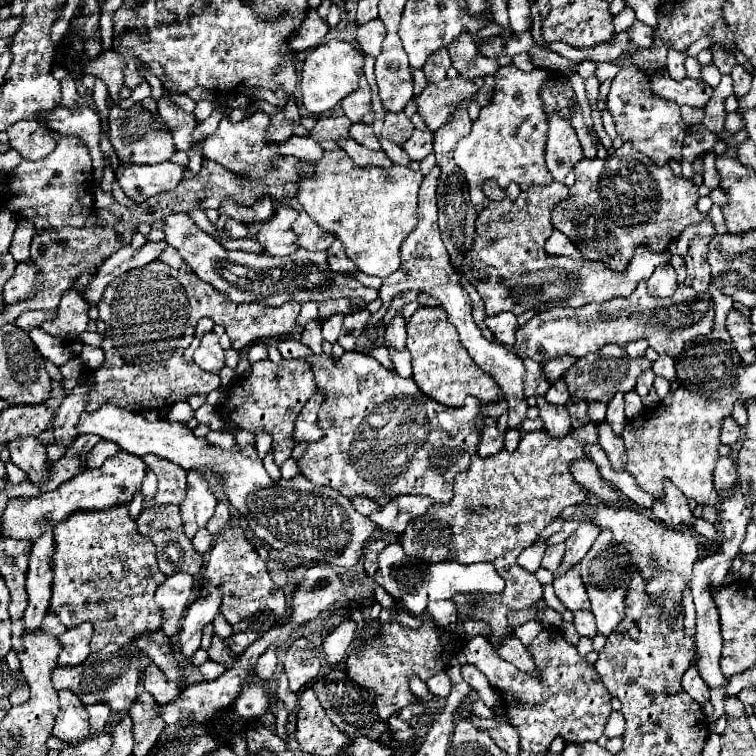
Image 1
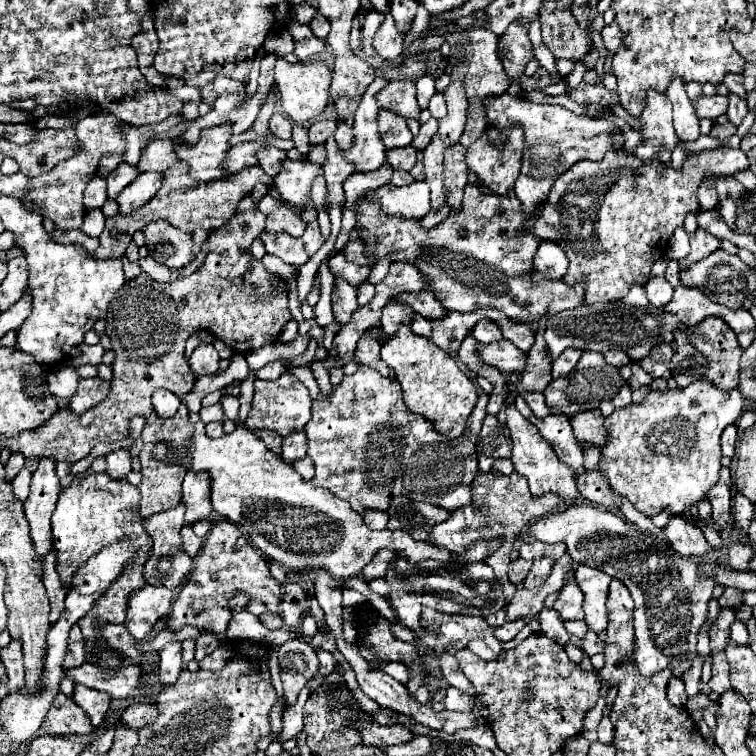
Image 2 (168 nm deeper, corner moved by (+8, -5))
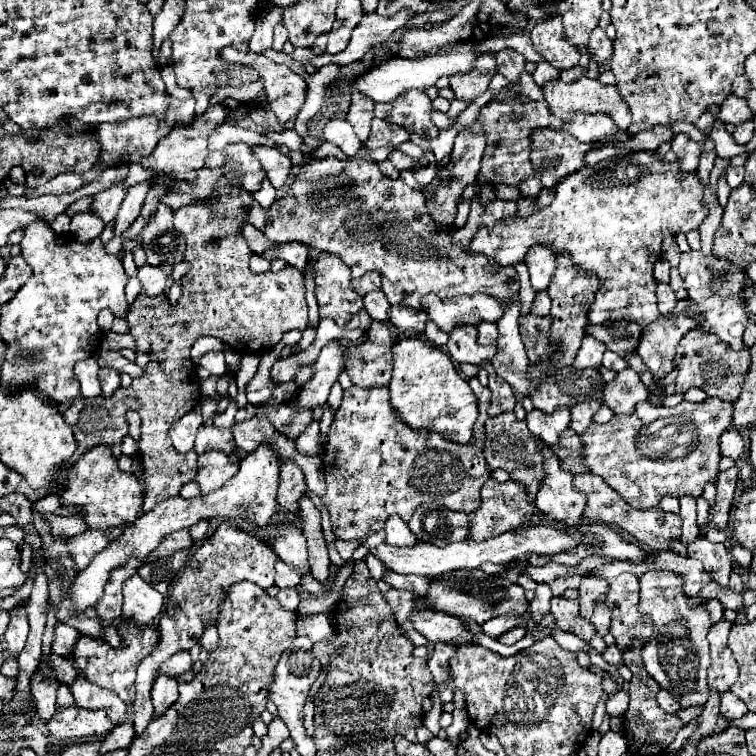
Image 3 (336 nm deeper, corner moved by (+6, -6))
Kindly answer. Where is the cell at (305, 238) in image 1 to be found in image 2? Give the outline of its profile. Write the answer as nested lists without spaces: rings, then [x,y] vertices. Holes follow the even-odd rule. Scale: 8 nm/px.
[[[261,232],[261,240],[265,244],[265,250],[277,258],[281,258],[287,264],[301,266],[309,260],[309,254],[305,250],[305,244],[301,238],[291,238],[289,234],[265,234]]]

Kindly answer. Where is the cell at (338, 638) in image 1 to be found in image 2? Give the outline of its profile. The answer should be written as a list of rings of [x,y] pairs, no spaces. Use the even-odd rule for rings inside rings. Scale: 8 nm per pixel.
[[[303,688],[299,692],[299,698],[295,702],[295,706],[291,706],[285,714],[283,714],[283,732],[281,732],[281,742],[287,740],[287,738],[293,738],[299,734],[299,730],[303,730],[303,704],[307,700],[309,692],[307,688]]]

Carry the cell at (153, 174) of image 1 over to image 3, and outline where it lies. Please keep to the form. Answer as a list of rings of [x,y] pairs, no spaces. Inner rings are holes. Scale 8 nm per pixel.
[[[137,183],[129,187],[121,203],[121,211],[117,213],[117,219],[115,219],[115,235],[121,235],[123,231],[127,231],[133,219],[137,219],[137,215],[141,213],[143,201],[147,197],[147,191],[149,191],[149,183]]]

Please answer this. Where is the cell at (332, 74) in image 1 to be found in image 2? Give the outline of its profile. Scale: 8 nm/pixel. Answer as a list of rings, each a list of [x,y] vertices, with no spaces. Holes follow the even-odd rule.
[[[279,58],[275,64],[275,84],[281,92],[283,112],[297,124],[307,124],[307,122],[315,120],[327,106],[331,76],[333,76],[333,70],[329,68],[329,64],[325,60],[289,64],[283,58]]]

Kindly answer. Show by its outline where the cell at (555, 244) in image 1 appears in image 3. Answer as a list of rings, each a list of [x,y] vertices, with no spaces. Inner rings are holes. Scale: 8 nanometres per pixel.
[[[535,245],[525,255],[525,265],[531,273],[531,285],[535,291],[545,291],[549,287],[549,279],[557,267],[557,259],[553,257],[553,251],[549,251],[545,245]]]

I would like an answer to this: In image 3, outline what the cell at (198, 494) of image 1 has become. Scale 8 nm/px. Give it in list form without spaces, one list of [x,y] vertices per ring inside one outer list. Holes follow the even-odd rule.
[[[209,449],[199,455],[199,471],[195,481],[199,483],[201,495],[207,495],[215,489],[219,489],[225,481],[229,481],[239,467],[239,455],[233,453],[223,453]]]

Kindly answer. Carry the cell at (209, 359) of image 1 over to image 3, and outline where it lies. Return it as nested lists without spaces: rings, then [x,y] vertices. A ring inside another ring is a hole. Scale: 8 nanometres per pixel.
[[[215,351],[205,353],[205,355],[201,357],[199,365],[201,365],[209,375],[223,375],[223,373],[225,373],[225,369],[227,369],[223,353],[215,353]]]

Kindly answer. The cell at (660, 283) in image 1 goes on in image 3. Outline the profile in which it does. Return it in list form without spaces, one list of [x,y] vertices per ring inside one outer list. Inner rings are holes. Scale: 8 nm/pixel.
[[[663,283],[657,285],[657,305],[659,305],[661,315],[667,315],[667,313],[671,313],[675,309],[677,297],[673,295],[669,285],[663,285]]]

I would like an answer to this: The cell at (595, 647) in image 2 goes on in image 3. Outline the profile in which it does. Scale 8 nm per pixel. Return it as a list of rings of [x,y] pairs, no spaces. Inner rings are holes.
[[[615,645],[607,647],[607,651],[603,653],[603,659],[605,659],[607,663],[615,665],[615,667],[621,667],[621,665],[625,665],[625,661],[623,661],[623,655],[621,655],[621,651],[619,651]]]

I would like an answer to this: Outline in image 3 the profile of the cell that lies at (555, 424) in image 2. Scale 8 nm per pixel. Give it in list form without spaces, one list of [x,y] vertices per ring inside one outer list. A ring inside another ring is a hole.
[[[565,407],[553,411],[553,415],[543,413],[539,409],[533,409],[525,417],[529,431],[535,437],[543,439],[547,445],[559,443],[559,435],[569,427],[569,419],[571,419],[571,415],[569,415],[569,409],[565,409]]]

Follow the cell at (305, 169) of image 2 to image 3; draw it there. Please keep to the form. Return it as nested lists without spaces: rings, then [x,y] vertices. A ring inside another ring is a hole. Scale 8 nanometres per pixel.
[[[253,145],[251,147],[253,155],[257,157],[257,161],[261,163],[261,169],[265,171],[265,177],[273,183],[275,189],[281,189],[283,183],[289,177],[291,171],[291,161],[287,155],[283,155],[281,151],[277,151],[275,147],[261,147],[261,145]]]

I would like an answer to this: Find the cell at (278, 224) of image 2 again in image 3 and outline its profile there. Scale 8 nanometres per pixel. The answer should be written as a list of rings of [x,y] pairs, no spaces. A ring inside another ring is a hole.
[[[311,157],[311,159],[303,165],[303,193],[301,193],[301,199],[297,199],[297,197],[285,197],[285,199],[275,201],[269,209],[263,209],[263,207],[255,201],[255,203],[249,207],[247,221],[249,221],[255,229],[259,229],[259,231],[261,231],[269,241],[273,241],[273,243],[291,243],[291,241],[297,241],[297,243],[303,243],[303,245],[307,245],[307,247],[313,247],[313,249],[319,249],[319,251],[329,251],[329,253],[341,257],[347,265],[353,267],[353,277],[355,277],[355,279],[363,277],[367,271],[377,271],[377,273],[381,273],[381,275],[383,275],[383,285],[385,285],[385,295],[387,295],[387,299],[389,299],[391,305],[403,305],[403,307],[409,307],[409,309],[423,309],[423,307],[421,307],[421,299],[423,299],[425,295],[429,295],[429,293],[435,293],[435,295],[441,297],[441,299],[451,299],[451,297],[457,297],[457,295],[473,295],[473,293],[477,293],[477,291],[483,291],[483,293],[493,295],[493,297],[497,297],[497,299],[501,299],[501,301],[513,299],[513,305],[505,309],[505,315],[503,315],[503,319],[501,319],[499,325],[497,325],[497,327],[499,327],[499,335],[503,337],[505,331],[509,331],[509,335],[511,335],[511,329],[513,329],[513,331],[517,329],[517,317],[519,317],[519,309],[521,309],[517,271],[515,271],[515,267],[505,267],[505,269],[503,269],[503,267],[499,267],[493,259],[489,259],[489,257],[485,257],[485,255],[469,255],[467,247],[469,247],[469,243],[471,243],[473,233],[475,233],[479,227],[487,227],[487,229],[489,229],[489,227],[493,227],[497,221],[501,221],[503,217],[515,217],[515,213],[517,213],[515,201],[501,201],[501,199],[495,199],[495,201],[491,201],[487,207],[483,207],[477,199],[473,199],[473,207],[471,207],[467,225],[465,225],[463,229],[457,229],[457,227],[445,229],[445,227],[441,227],[439,223],[435,223],[435,221],[429,217],[427,207],[425,207],[425,197],[423,197],[423,193],[419,193],[417,189],[407,187],[401,179],[383,177],[381,171],[379,171],[379,165],[377,165],[375,161],[363,161],[363,159],[339,161],[339,159],[335,159],[335,157],[325,157],[325,159],[313,159],[313,157]]]

